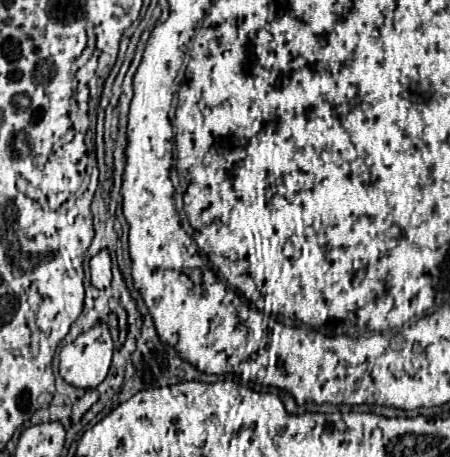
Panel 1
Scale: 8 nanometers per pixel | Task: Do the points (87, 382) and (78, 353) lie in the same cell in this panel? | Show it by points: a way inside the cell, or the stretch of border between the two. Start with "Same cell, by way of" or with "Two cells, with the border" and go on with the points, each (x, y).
Same cell, by way of (77, 369)

